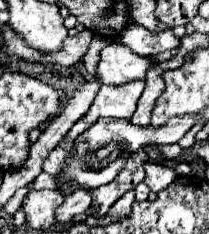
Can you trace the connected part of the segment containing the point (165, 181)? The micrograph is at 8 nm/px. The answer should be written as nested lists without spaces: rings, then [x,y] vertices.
[[[151,161],[145,163],[145,171],[147,171],[145,183],[153,193],[159,193],[159,191],[167,189],[167,185],[171,185],[173,179],[177,177],[171,167],[161,165],[161,163],[151,163]]]

